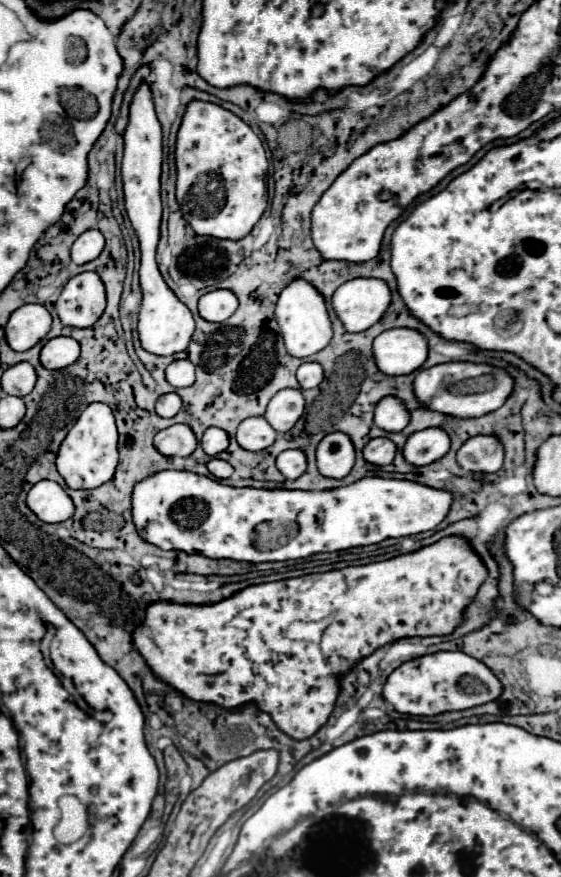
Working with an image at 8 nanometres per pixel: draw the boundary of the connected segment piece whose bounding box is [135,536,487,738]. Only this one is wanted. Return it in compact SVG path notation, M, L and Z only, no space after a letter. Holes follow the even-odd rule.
M449 536L449 538L441 538L439 542L435 542L431 546L421 548L417 552L403 554L403 556L397 556L397 558L391 558L385 562L375 562L375 564L367 564L367 566L349 566L349 568L331 570L325 574L307 574L301 578L289 578L289 580L281 580L281 582L249 586L249 588L237 592L235 596L231 596L231 600L221 600L219 604L211 604L211 608L191 608L191 604L151 604L151 608L147 608L147 620L139 626L139 632L135 632L135 646L139 648L139 652L143 652L143 658L147 660L147 664L151 664L151 670L155 672L155 676L159 676L161 680L167 680L173 688L179 688L179 692L183 692L185 696L191 696L191 700L215 702L215 704L225 706L225 708L241 708L243 704L253 702L259 710L269 712L271 718L275 720L275 724L285 734L289 734L291 738L311 738L327 722L329 714L333 712L333 706L335 706L335 700L339 694L339 684L335 684L335 676L343 676L345 672L349 672L355 666L355 660L361 660L363 656L373 654L379 646L389 644L393 640L409 638L409 636L443 636L443 634L449 634L451 628L455 628L455 624L461 622L465 606L477 594L477 588L483 584L485 578L487 578L487 568L483 568L483 562L471 550L469 542L465 538L459 538L459 536ZM233 618L245 618L251 626L245 630L233 628L233 626L229 626L229 622ZM323 618L331 618L331 624L325 630L323 640L319 644L305 642L305 640L289 640L283 636L283 630L287 630L289 624L295 620L313 622L313 620L323 620Z

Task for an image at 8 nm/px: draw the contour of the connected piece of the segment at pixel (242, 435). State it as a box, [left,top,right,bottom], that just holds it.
[237,416,277,452]

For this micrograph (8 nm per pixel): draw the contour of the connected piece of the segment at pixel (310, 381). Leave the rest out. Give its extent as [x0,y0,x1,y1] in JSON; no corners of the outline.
[297,362,323,390]

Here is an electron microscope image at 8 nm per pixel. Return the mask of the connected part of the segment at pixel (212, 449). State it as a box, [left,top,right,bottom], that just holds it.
[201,428,229,458]

